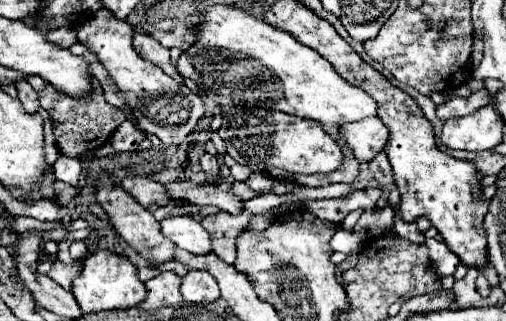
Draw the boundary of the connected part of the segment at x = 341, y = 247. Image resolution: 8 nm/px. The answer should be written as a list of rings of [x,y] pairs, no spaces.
[[[338,229],[334,233],[334,237],[330,239],[330,247],[334,251],[340,251],[340,253],[358,253],[362,249],[362,237],[354,231],[346,231],[346,229]]]

